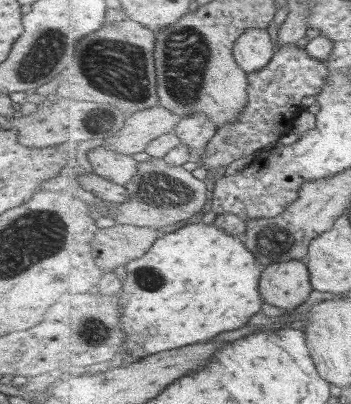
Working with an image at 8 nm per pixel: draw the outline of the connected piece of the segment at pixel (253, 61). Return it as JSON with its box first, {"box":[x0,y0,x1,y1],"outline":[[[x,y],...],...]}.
{"box":[234,28,277,73],"outline":[[[248,28],[245,34],[236,41],[234,47],[234,55],[239,66],[247,73],[257,73],[264,69],[276,55],[277,44],[273,44],[273,38],[269,34],[269,30],[260,28]]]}

